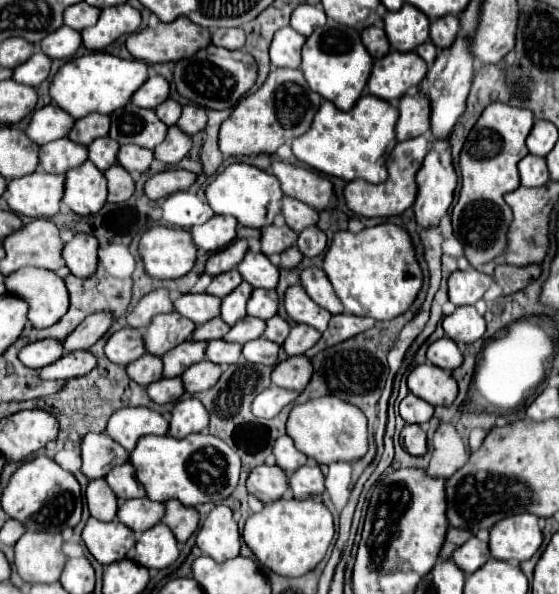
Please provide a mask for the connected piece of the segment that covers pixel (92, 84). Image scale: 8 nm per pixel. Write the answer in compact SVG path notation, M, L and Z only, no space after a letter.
M96 51L64 63L50 83L50 97L74 119L86 117L90 113L110 115L114 109L130 103L132 95L146 83L146 79L148 79L146 63L128 61L128 59L120 59L108 53Z

